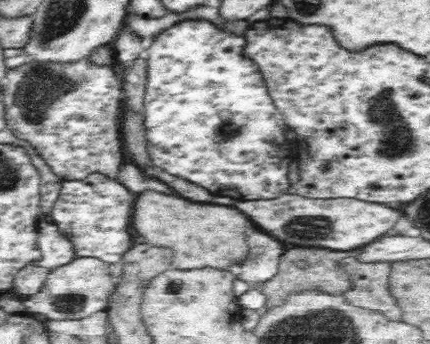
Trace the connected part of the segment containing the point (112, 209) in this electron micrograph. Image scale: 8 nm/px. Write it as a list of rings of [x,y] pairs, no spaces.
[[[90,173],[84,179],[63,180],[58,199],[46,216],[72,243],[75,255],[101,259],[107,264],[123,263],[123,255],[132,248],[130,227],[134,195],[116,179],[101,173]]]

